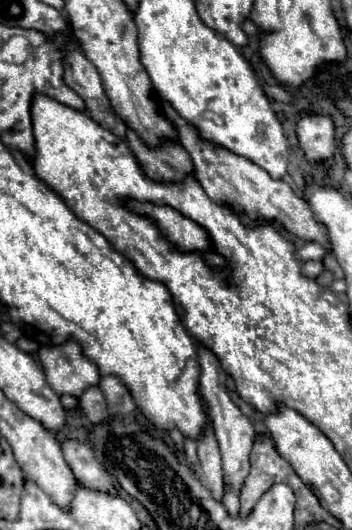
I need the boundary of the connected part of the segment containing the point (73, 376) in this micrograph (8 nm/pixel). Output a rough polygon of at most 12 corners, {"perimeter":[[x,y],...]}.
{"perimeter":[[76,341],[42,345],[46,381],[80,397],[100,381]]}

